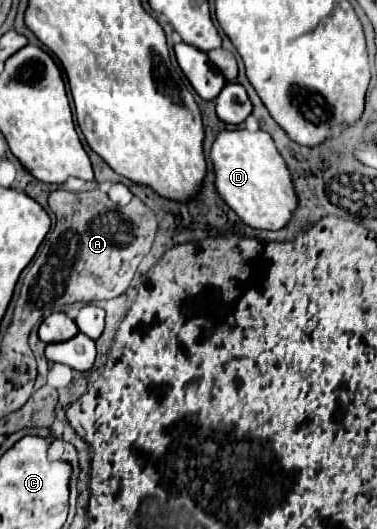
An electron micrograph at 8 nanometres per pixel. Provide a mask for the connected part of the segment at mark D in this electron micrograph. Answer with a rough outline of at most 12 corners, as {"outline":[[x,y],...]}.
{"outline":[[221,130],[217,194],[245,224],[279,230],[297,198],[267,132]]}

